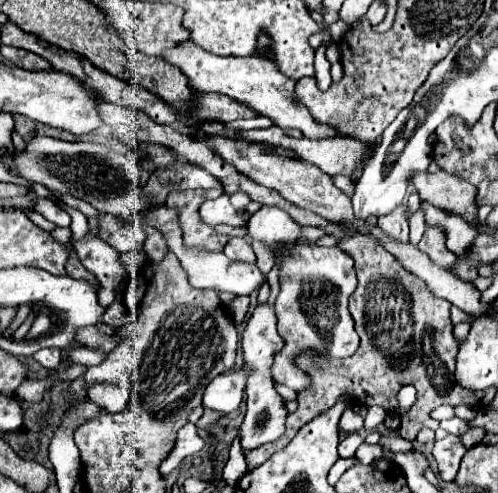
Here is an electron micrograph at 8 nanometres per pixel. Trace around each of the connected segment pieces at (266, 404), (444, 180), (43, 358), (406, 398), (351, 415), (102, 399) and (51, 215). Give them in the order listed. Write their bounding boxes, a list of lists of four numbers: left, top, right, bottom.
[[242,305,288,451],[410,171,480,225],[34,349,62,369],[394,387,416,417],[340,407,364,433],[88,383,130,413],[36,199,70,227]]

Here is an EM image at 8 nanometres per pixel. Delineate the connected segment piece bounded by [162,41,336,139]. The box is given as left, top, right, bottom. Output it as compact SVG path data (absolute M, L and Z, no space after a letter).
M184 41L182 45L176 45L174 49L168 49L162 53L162 59L176 65L190 81L190 87L196 91L214 91L228 95L244 105L250 105L254 111L258 111L264 117L270 117L276 125L282 129L300 129L306 137L336 137L336 131L328 125L316 123L308 109L296 101L294 97L294 79L278 73L276 65L262 57L218 57L212 53L202 51L192 41Z

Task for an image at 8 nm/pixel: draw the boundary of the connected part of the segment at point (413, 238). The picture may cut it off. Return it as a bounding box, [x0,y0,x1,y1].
[408,209,426,246]

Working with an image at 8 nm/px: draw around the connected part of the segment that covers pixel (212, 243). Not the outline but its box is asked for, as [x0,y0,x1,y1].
[166,189,228,251]

